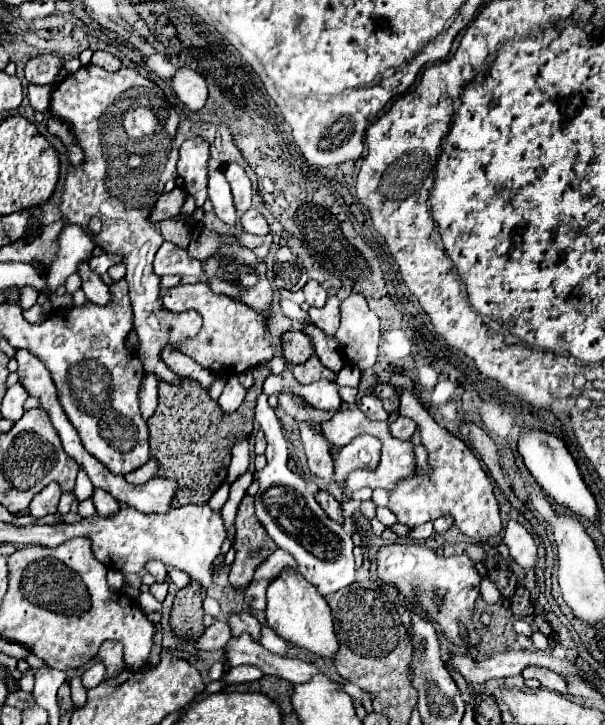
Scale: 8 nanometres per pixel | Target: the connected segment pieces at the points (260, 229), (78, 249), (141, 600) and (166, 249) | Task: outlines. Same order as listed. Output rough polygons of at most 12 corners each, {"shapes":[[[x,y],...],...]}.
{"shapes":[[[256,209],[240,217],[246,233],[268,235],[270,227]],[[64,225],[46,283],[52,291],[92,257],[92,239]],[[142,589],[138,605],[144,613],[162,611],[148,589]],[[164,241],[154,259],[156,275],[203,276],[186,249]]]}

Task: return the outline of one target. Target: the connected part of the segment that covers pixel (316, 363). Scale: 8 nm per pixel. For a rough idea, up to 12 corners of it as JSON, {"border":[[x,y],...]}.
{"border":[[316,355],[292,367],[296,381],[304,385],[320,379],[336,379]]}

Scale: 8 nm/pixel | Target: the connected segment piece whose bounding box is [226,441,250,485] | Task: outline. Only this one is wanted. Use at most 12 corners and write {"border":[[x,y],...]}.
{"border":[[240,441],[232,449],[226,483],[234,483],[248,471],[248,441]]}

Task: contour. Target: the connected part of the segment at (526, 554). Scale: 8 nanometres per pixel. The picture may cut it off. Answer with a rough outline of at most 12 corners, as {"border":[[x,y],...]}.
{"border":[[518,521],[504,527],[510,557],[524,569],[538,563],[538,547]]}

